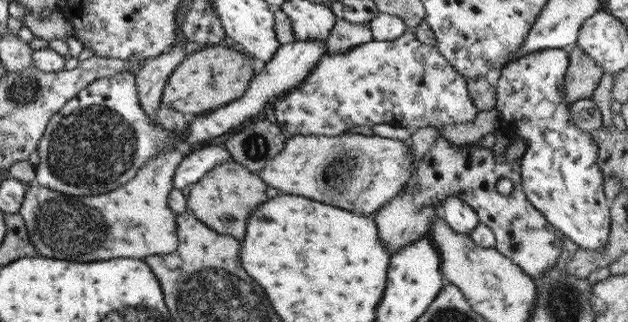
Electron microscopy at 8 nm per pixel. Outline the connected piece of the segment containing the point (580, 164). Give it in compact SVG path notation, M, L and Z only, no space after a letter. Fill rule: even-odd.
M546 48L544 50L536 50L536 52L530 52L530 54L522 55L516 60L510 60L500 68L500 78L496 82L495 88L495 106L498 111L499 124L496 128L499 128L504 136L509 136L511 139L522 137L525 140L525 151L520 158L520 180L521 189L524 191L524 196L528 199L528 202L538 211L544 215L544 218L551 224L553 228L556 228L565 238L574 242L577 248L582 250L602 250L608 242L609 236L609 204L606 203L604 193L602 192L602 172L600 166L596 163L596 144L592 142L590 134L576 128L572 122L570 122L570 112L568 112L568 102L563 99L561 94L563 77L568 66L567 49L565 48Z

